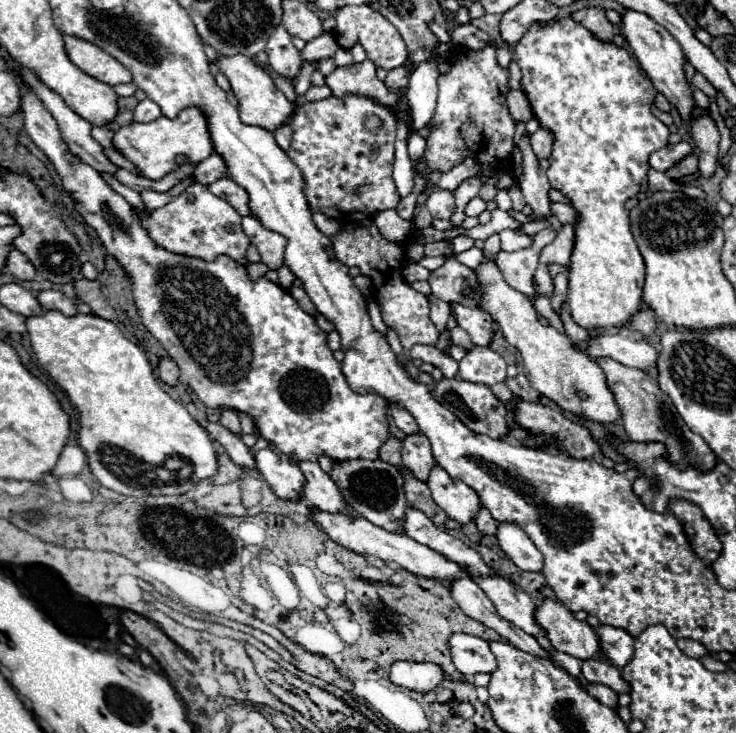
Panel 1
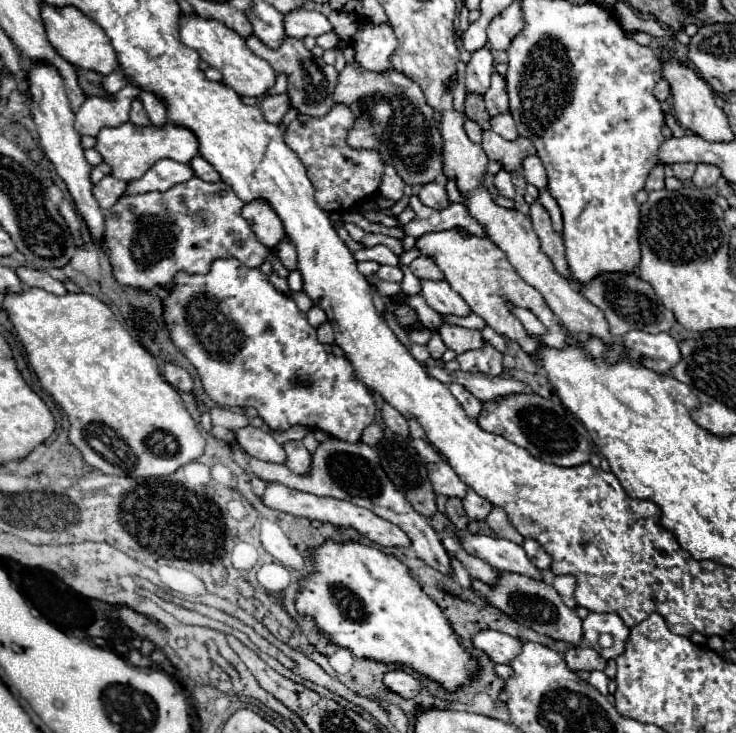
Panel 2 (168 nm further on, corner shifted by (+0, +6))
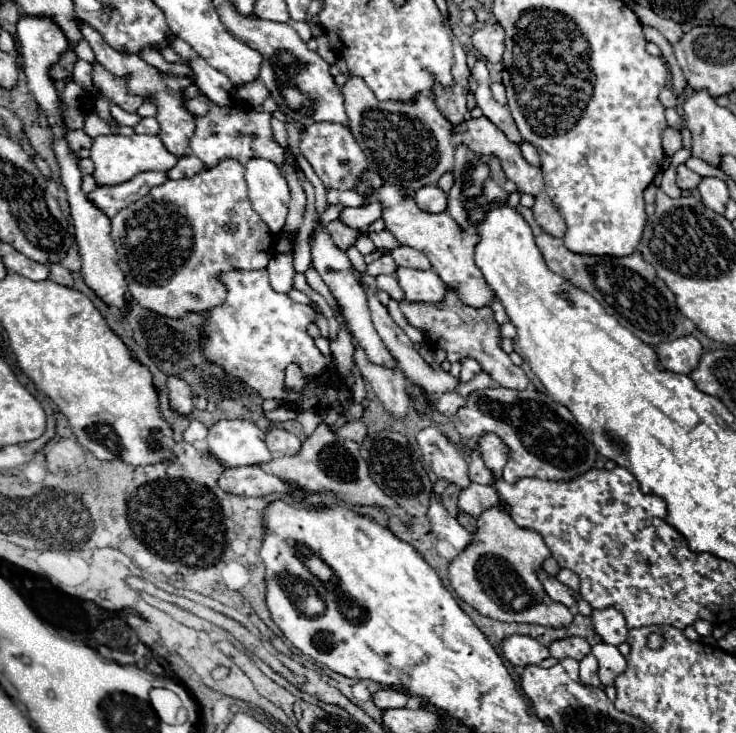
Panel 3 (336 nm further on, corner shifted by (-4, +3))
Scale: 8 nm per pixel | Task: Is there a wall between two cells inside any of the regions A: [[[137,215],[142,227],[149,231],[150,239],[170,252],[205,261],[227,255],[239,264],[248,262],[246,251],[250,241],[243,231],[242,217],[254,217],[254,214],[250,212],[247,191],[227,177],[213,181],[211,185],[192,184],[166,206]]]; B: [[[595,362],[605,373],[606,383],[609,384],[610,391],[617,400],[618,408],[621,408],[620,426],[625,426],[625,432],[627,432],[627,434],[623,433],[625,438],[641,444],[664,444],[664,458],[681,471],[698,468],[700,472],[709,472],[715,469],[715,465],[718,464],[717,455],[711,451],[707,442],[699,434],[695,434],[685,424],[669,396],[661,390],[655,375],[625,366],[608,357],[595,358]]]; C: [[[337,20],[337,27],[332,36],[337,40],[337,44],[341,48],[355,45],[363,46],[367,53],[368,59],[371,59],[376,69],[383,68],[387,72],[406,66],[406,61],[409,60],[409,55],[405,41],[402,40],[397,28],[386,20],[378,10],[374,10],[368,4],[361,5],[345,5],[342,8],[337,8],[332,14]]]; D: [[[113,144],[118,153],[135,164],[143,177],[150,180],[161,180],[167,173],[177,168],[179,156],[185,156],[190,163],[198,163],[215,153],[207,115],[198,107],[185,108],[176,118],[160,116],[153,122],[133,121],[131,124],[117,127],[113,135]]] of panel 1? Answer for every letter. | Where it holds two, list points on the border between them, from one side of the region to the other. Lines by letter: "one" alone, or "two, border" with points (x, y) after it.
A: two, border (208, 185), (208, 189), (214, 195), (228, 201), (242, 216)
B: one
C: one
D: one

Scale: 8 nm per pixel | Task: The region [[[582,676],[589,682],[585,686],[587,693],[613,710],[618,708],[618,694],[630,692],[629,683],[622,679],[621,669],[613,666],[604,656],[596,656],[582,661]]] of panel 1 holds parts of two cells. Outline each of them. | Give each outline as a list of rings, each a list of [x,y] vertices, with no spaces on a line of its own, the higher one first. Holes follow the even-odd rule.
[[[604,656],[582,661],[582,676],[591,684],[609,686],[617,694],[630,692],[629,683],[622,679],[621,669],[613,666]]]
[[[588,683],[587,686],[585,686],[585,690],[587,690],[587,693],[600,704],[604,704],[604,706],[617,710],[617,701],[619,700],[617,697],[618,694],[614,692],[614,690],[611,690],[609,686]]]

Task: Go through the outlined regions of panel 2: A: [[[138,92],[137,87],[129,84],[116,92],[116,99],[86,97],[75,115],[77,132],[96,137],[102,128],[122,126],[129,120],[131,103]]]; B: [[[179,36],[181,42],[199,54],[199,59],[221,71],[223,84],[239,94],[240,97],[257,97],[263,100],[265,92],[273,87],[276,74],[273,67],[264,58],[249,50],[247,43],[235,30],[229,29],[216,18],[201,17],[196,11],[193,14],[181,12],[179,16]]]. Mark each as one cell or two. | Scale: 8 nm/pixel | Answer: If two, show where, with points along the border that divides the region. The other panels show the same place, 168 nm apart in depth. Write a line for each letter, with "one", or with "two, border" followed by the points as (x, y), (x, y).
A: one
B: one

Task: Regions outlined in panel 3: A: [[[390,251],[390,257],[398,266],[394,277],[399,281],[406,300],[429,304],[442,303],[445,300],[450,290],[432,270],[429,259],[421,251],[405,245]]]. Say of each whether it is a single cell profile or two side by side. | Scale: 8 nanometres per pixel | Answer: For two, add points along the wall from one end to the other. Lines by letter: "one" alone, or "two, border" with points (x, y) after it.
A: two, border (398, 266), (421, 270), (431, 269)

